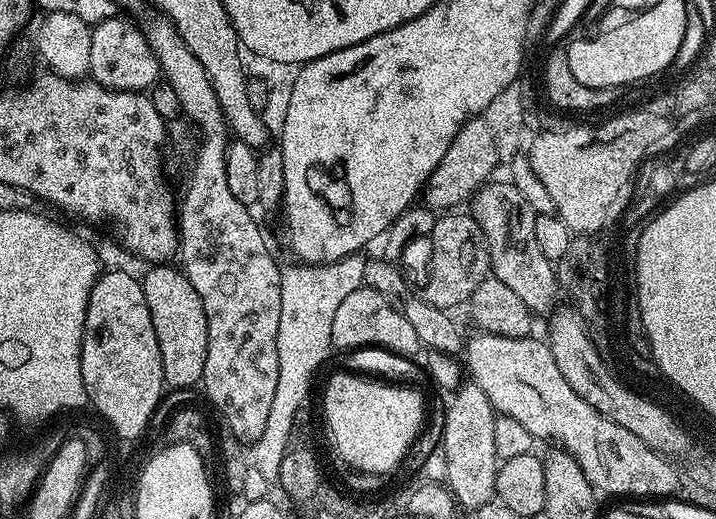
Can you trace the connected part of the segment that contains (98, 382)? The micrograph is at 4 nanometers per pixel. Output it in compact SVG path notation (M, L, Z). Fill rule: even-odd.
M105 271L96 280L88 299L80 361L82 382L88 384L92 399L104 409L100 420L108 416L125 436L145 431L160 404L160 395L166 392L166 385L162 374L162 350L158 350L158 334L154 334L154 322L150 318L150 306L146 306L144 285L137 277L135 280L128 272Z

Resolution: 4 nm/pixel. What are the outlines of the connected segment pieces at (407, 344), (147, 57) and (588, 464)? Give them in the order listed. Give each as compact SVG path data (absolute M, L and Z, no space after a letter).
M361 287L348 294L335 311L332 334L332 348L351 350L357 348L386 348L398 355L415 357L422 345L417 331L410 326L410 321L391 299L376 289Z
M120 14L111 16L91 29L89 73L95 83L115 92L144 92L161 79L160 63L143 31L123 18L128 19Z
M477 331L476 336L468 336L466 340L466 372L470 375L471 383L477 384L490 398L493 408L501 416L510 416L520 422L522 426L535 437L537 441L557 440L563 451L569 452L582 466L582 474L591 482L593 488L601 493L609 492L612 496L634 496L630 498L668 498L680 488L680 476L671 459L660 456L638 434L630 434L626 426L618 426L618 422L610 422L586 398L578 398L570 382L562 378L562 370L558 370L558 362L554 362L554 354L543 339L529 338L502 338L489 332Z

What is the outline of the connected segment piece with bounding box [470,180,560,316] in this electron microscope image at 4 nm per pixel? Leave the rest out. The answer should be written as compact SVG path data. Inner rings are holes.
M506 180L489 181L473 196L470 206L473 217L485 234L491 275L504 282L535 315L547 315L557 303L555 300L560 294L560 287L557 271L552 261L541 253L535 237L536 211L518 188Z

